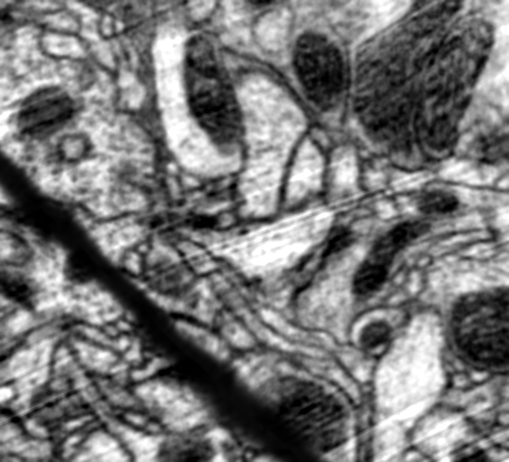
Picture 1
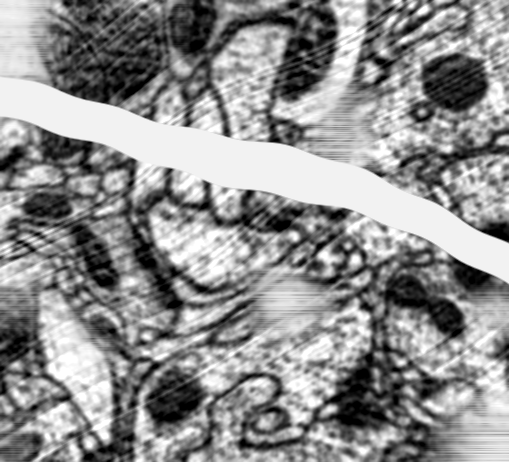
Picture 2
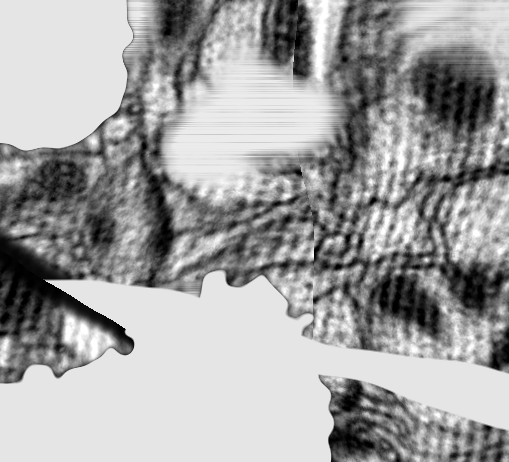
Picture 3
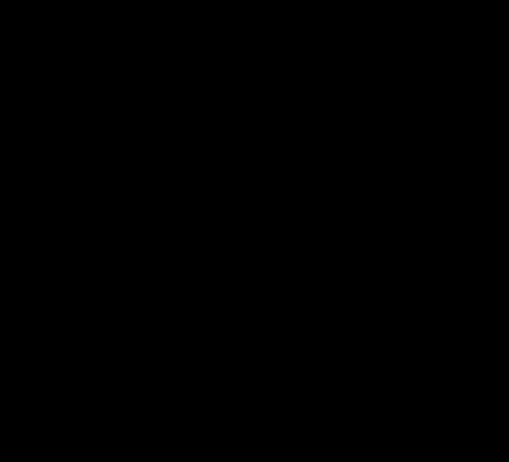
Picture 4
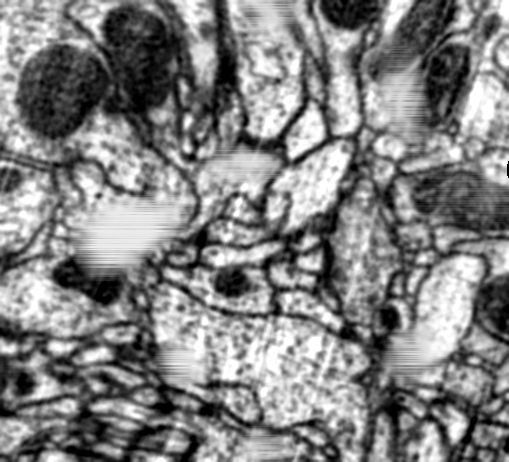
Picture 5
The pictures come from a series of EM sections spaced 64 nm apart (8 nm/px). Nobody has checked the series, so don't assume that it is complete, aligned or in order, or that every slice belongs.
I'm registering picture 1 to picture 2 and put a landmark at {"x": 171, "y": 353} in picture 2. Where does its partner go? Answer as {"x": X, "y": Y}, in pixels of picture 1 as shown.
{"x": 304, "y": 358}

